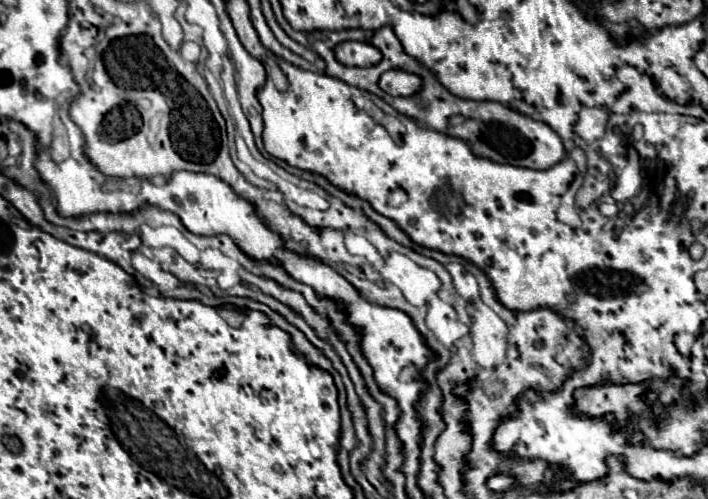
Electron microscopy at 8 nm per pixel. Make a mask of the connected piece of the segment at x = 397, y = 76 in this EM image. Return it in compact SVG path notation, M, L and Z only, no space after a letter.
M389 70L379 80L381 88L391 96L413 96L423 88L423 80L417 74L405 70Z

